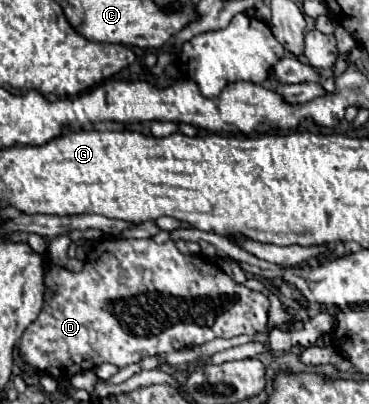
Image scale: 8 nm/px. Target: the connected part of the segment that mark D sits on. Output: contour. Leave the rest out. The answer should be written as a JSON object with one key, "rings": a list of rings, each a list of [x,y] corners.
{"rings":[[[103,238],[89,252],[81,272],[73,274],[49,262],[45,274],[45,306],[39,318],[23,332],[19,354],[37,372],[57,380],[71,378],[81,370],[93,370],[103,362],[125,368],[143,356],[169,354],[213,338],[255,334],[261,332],[267,322],[269,300],[263,294],[237,284],[201,254],[181,254],[173,240],[157,244],[153,238]]]}

